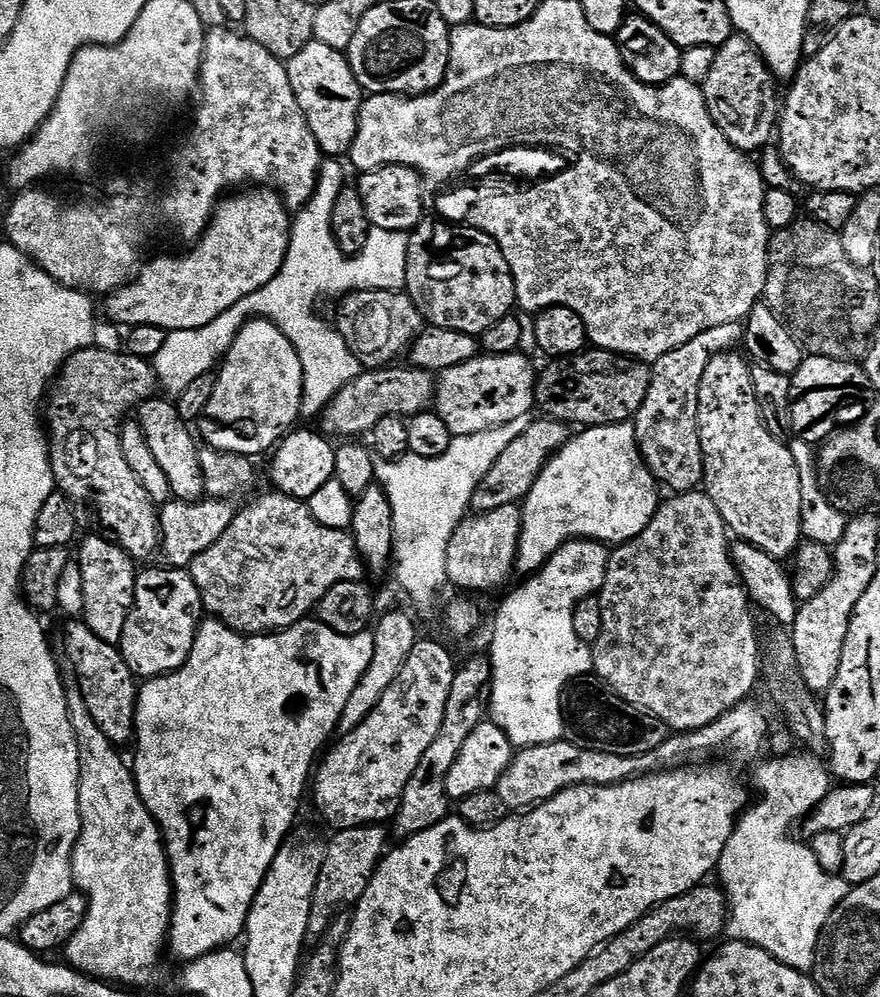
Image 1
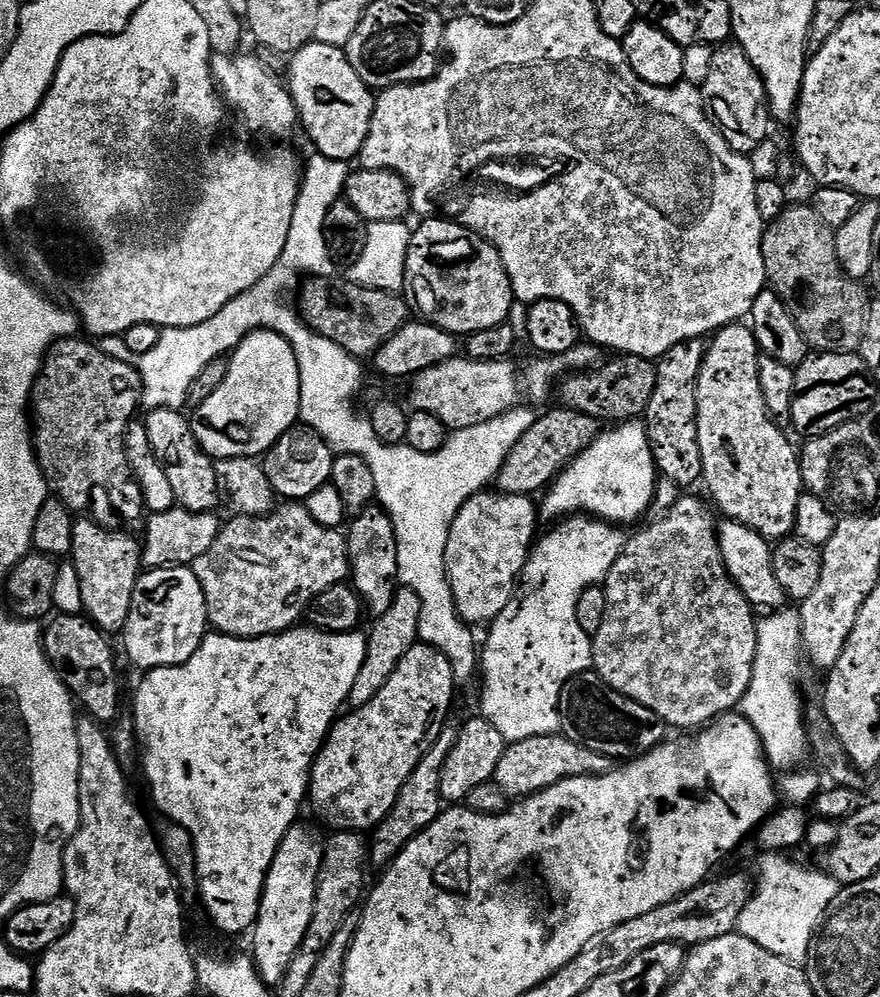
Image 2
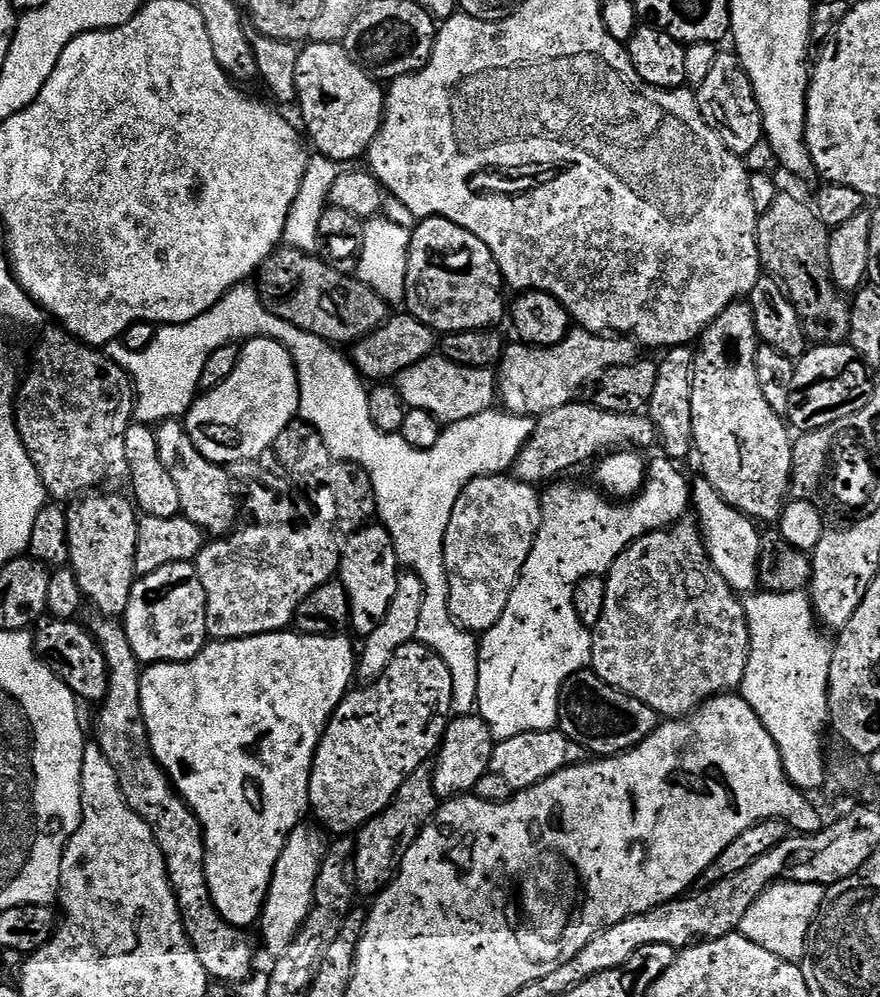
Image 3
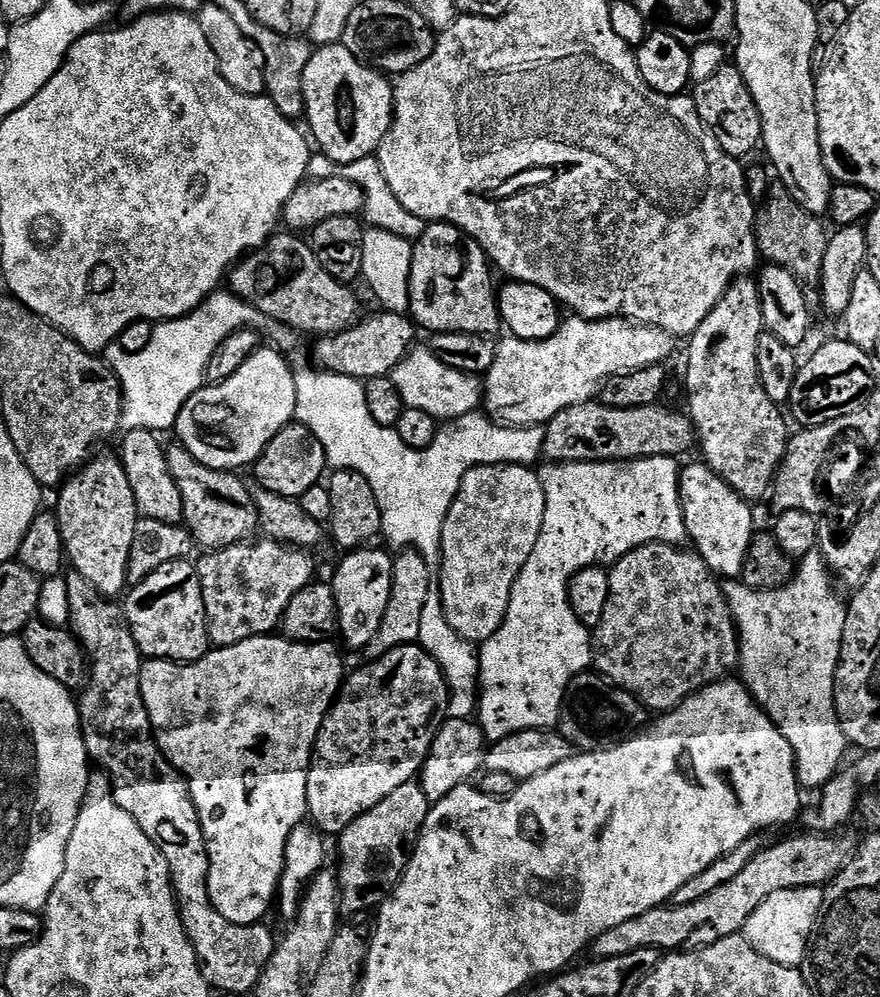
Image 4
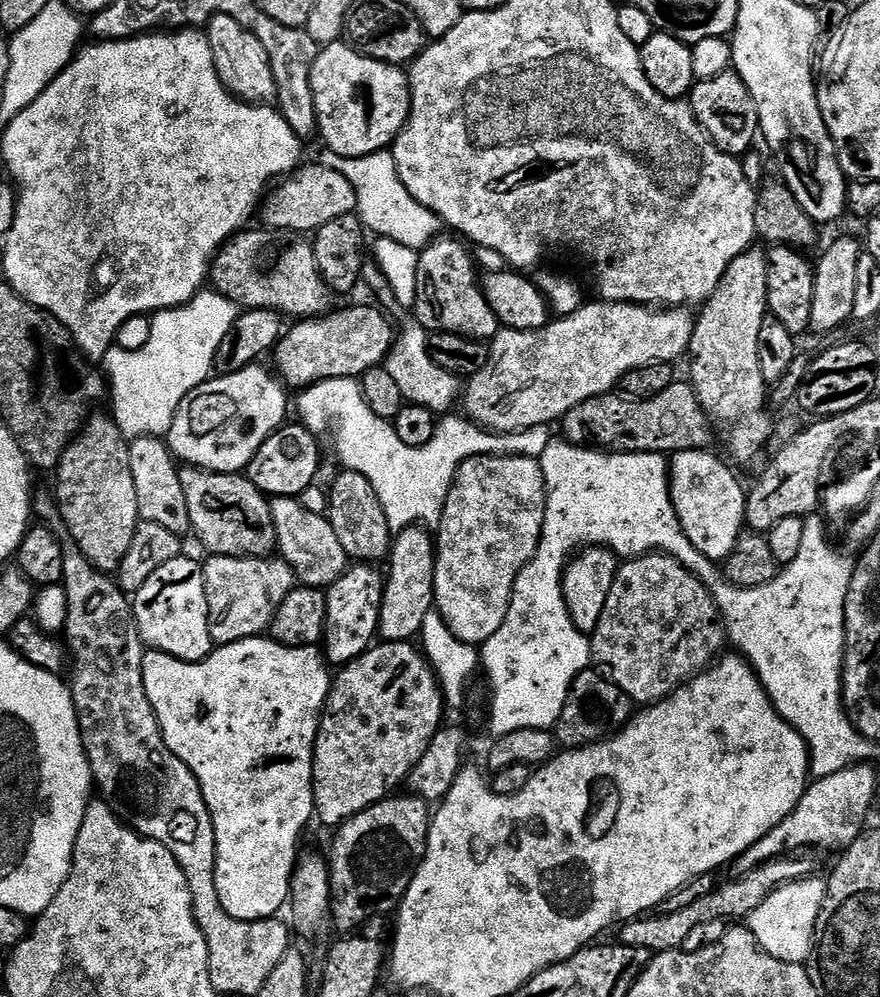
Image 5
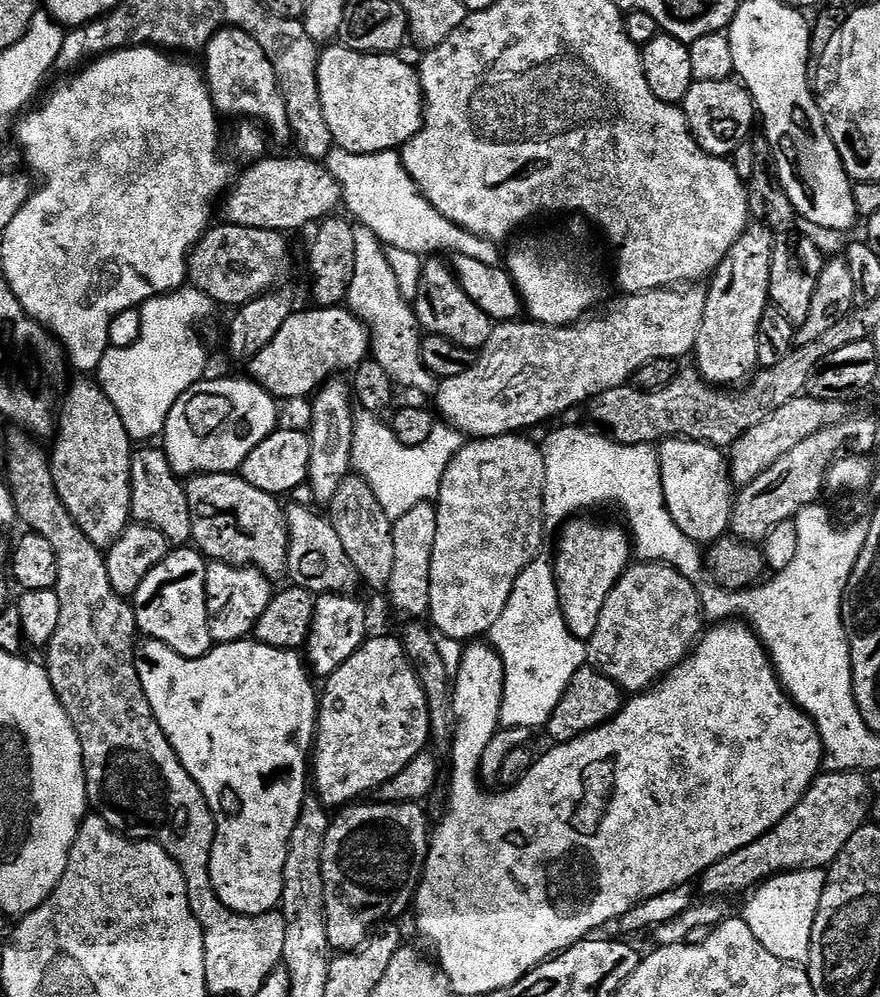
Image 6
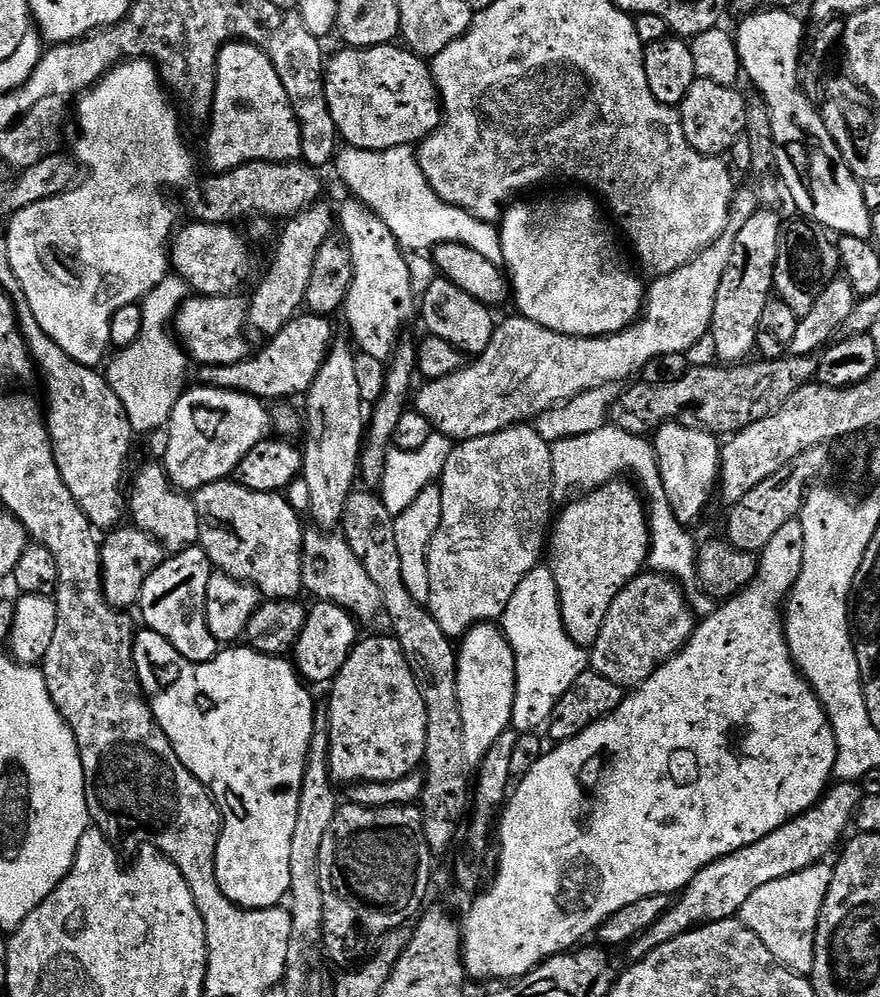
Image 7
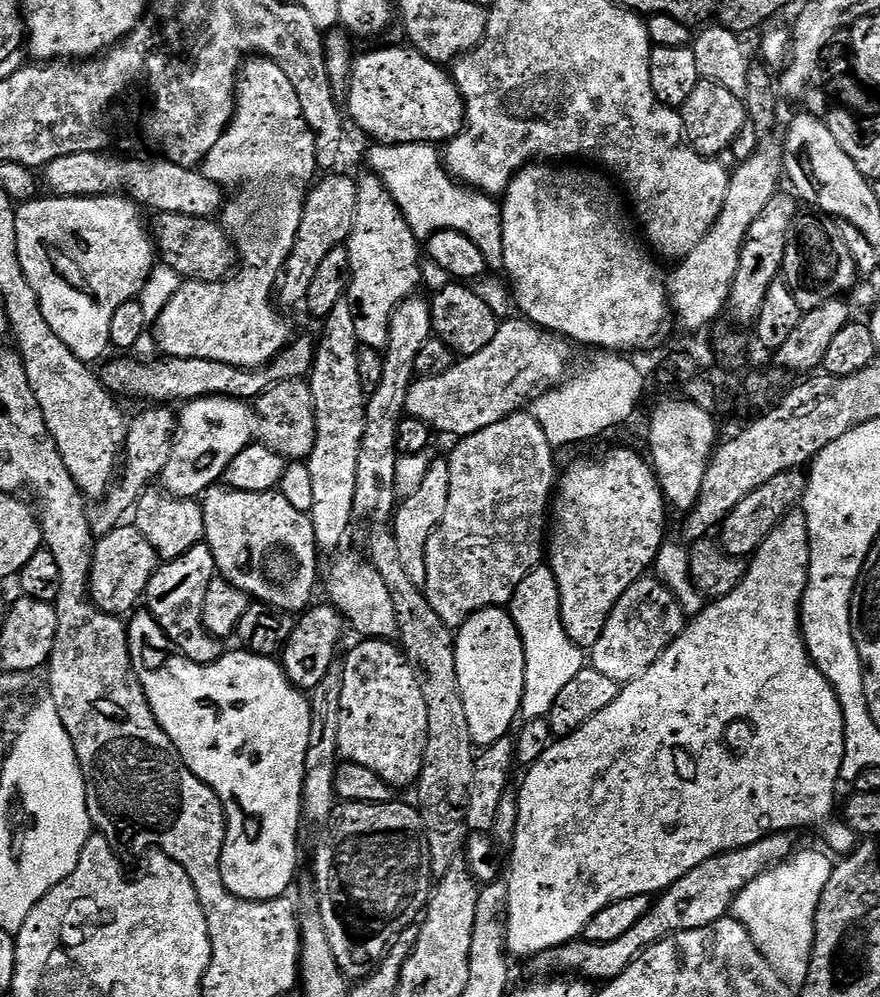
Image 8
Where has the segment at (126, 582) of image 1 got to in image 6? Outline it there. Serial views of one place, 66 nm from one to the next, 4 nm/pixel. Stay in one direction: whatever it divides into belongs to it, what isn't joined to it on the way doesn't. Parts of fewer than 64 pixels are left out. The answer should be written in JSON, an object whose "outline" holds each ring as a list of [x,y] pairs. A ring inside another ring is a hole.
{"outline":[[[80,378],[80,381],[69,387],[62,400],[62,407],[58,413],[58,431],[54,437],[56,445],[50,448],[50,463],[54,486],[58,490],[58,498],[62,498],[62,506],[74,518],[78,530],[94,542],[94,546],[101,550],[111,548],[117,538],[120,537],[132,520],[132,483],[130,482],[130,466],[134,441],[128,435],[126,426],[122,426],[122,418],[118,410],[114,410],[114,402],[106,398],[99,383],[92,384],[88,378]]]}

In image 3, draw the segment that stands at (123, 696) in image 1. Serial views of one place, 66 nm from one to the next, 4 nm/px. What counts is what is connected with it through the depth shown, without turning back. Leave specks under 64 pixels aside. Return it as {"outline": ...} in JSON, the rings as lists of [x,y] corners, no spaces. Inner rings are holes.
{"outline":[[[46,614],[34,625],[36,654],[47,664],[64,685],[81,701],[103,701],[108,692],[108,667],[95,636],[87,627],[84,628],[76,620],[63,620],[57,616]]]}

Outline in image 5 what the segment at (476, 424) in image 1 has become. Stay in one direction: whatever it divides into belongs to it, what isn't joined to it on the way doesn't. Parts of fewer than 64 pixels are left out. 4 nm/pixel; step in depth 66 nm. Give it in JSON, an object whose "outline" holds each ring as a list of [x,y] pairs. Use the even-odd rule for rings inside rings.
{"outline":[[[408,318],[404,325],[399,325],[396,343],[388,352],[386,366],[390,375],[398,381],[405,401],[409,404],[426,406],[434,413],[444,414],[449,411],[452,403],[459,401],[462,396],[461,377],[450,374],[450,370],[442,370],[434,358],[428,353],[429,331],[423,328],[414,318]]]}

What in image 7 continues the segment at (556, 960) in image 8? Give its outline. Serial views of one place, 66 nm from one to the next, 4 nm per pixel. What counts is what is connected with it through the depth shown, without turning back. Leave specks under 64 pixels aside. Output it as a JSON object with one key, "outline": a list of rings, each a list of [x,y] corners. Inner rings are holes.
{"outline":[[[833,783],[817,804],[801,816],[787,820],[785,824],[778,826],[778,830],[766,834],[766,838],[758,838],[758,842],[742,850],[734,850],[698,870],[691,882],[684,887],[684,891],[673,899],[672,907],[665,910],[645,932],[635,936],[627,944],[626,953],[628,952],[629,961],[635,962],[646,958],[646,954],[658,950],[658,946],[702,924],[713,924],[715,920],[739,917],[742,906],[746,906],[750,894],[766,886],[766,882],[778,882],[778,878],[790,878],[790,874],[798,874],[810,866],[825,863],[829,859],[828,855],[832,851],[835,853],[849,835],[856,819],[861,795],[859,783]]]}

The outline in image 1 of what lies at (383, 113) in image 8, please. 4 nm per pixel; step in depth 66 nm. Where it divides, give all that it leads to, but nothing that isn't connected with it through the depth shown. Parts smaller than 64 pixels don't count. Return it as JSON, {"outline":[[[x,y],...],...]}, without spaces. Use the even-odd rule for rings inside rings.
{"outline":[[[315,42],[307,44],[301,52],[287,61],[290,86],[302,106],[302,114],[318,142],[321,153],[328,158],[340,158],[351,153],[352,143],[358,134],[360,106],[366,96],[354,78],[347,55],[339,48]]]}

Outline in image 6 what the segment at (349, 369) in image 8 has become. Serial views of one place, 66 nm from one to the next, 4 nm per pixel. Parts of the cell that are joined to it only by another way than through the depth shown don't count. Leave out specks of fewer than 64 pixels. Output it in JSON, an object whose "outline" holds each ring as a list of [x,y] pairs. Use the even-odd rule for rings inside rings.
{"outline":[[[333,378],[315,393],[312,404],[312,428],[310,427],[310,470],[308,483],[313,488],[313,498],[317,505],[331,505],[338,486],[350,475],[352,468],[352,430],[354,409],[352,389],[343,379]]]}

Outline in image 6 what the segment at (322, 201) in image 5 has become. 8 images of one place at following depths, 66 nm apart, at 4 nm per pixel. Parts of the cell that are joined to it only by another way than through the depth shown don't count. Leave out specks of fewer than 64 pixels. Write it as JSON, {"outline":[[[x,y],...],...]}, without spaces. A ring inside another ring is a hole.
{"outline":[[[276,156],[273,160],[262,158],[253,163],[256,165],[246,169],[240,181],[238,176],[231,185],[223,201],[223,219],[247,228],[293,234],[307,224],[315,225],[333,215],[342,204],[340,183],[321,161],[304,156]]]}

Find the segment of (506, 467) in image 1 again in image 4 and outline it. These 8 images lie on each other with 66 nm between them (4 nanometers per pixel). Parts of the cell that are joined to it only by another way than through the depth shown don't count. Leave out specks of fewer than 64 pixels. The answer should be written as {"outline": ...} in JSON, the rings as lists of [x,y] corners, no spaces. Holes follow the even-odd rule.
{"outline":[[[594,399],[570,406],[548,421],[544,428],[543,459],[555,463],[584,463],[636,460],[656,455],[680,458],[697,444],[696,425],[687,411],[675,412],[664,402],[620,409]]]}

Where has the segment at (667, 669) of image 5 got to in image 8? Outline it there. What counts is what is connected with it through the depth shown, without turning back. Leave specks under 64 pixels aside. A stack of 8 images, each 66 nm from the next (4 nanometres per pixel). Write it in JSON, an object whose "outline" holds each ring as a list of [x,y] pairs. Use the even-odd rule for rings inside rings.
{"outline":[[[641,578],[638,582],[634,582],[634,586],[630,586],[630,590],[626,590],[626,594],[622,594],[622,598],[618,598],[614,610],[606,613],[603,619],[598,628],[600,633],[598,642],[594,642],[590,650],[592,656],[590,664],[598,670],[598,674],[606,674],[606,678],[614,678],[614,682],[623,686],[646,674],[646,670],[650,670],[650,666],[658,662],[658,658],[668,649],[670,642],[674,642],[674,638],[678,638],[678,634],[684,630],[686,613],[680,609],[678,602],[670,594],[670,590],[666,590],[661,580]]]}

